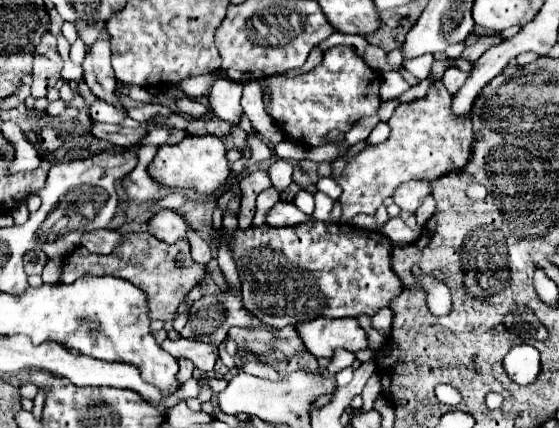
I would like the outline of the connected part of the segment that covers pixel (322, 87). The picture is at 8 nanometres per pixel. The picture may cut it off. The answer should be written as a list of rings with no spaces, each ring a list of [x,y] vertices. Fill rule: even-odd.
[[[348,46],[328,48],[324,54],[324,60],[306,74],[298,74],[294,78],[286,78],[286,76],[262,78],[260,84],[262,84],[262,90],[268,92],[272,98],[272,106],[268,106],[270,116],[292,141],[308,144],[308,146],[326,144],[324,138],[332,128],[352,126],[358,118],[377,114],[380,106],[380,76]]]

